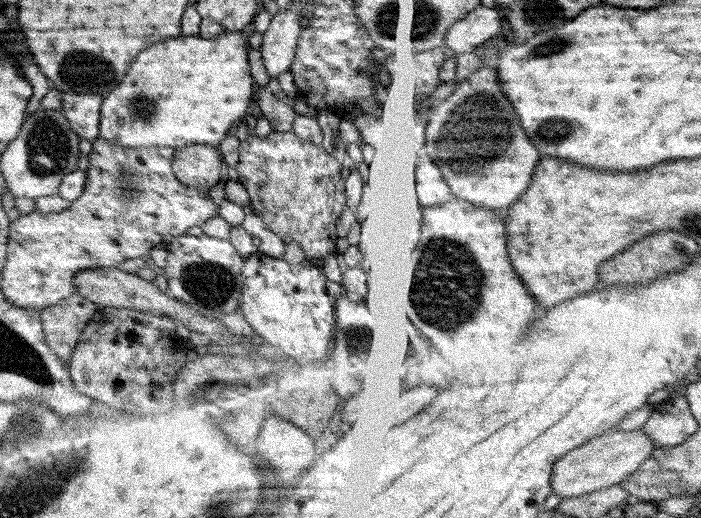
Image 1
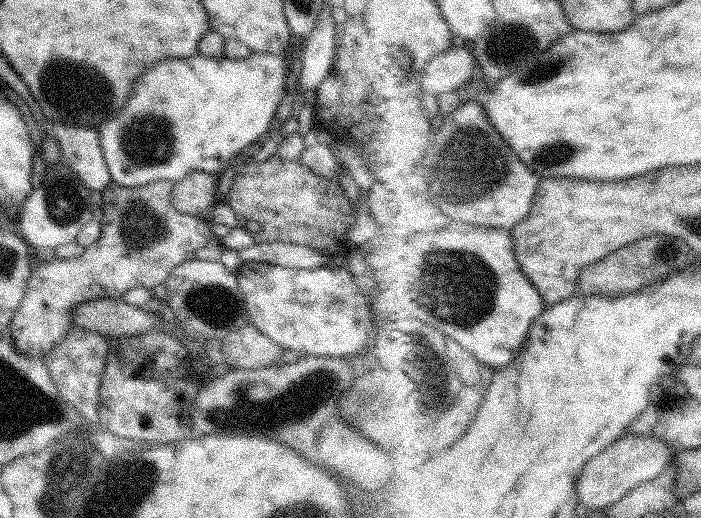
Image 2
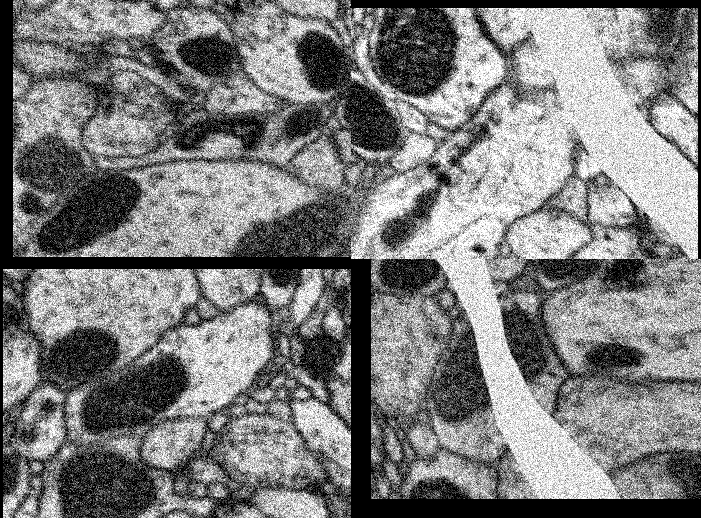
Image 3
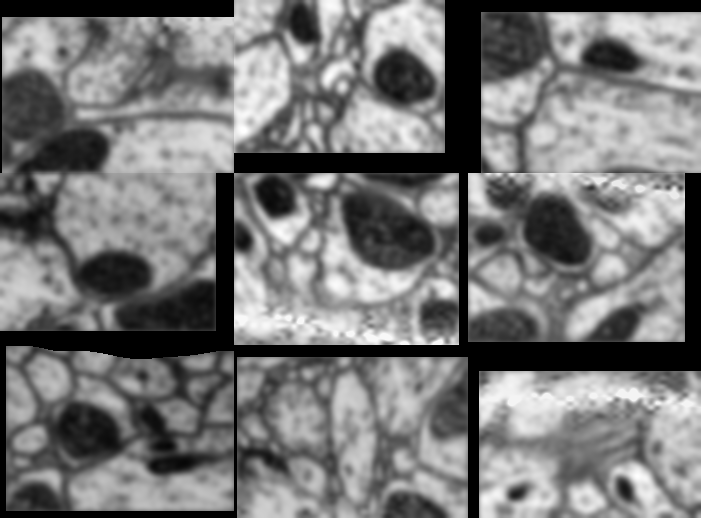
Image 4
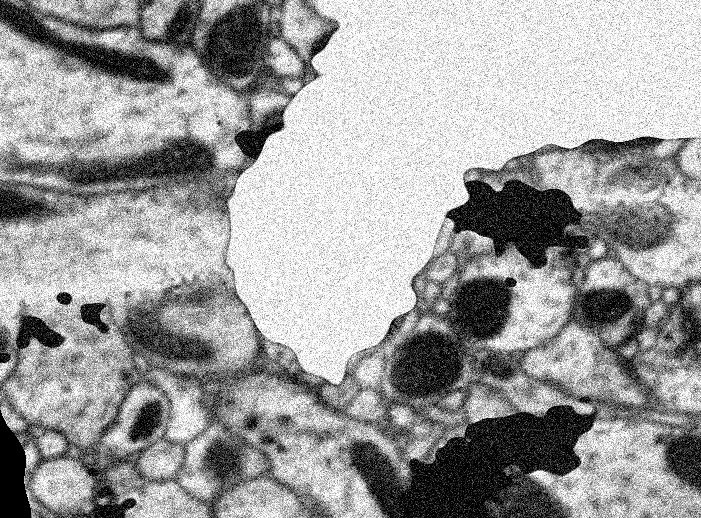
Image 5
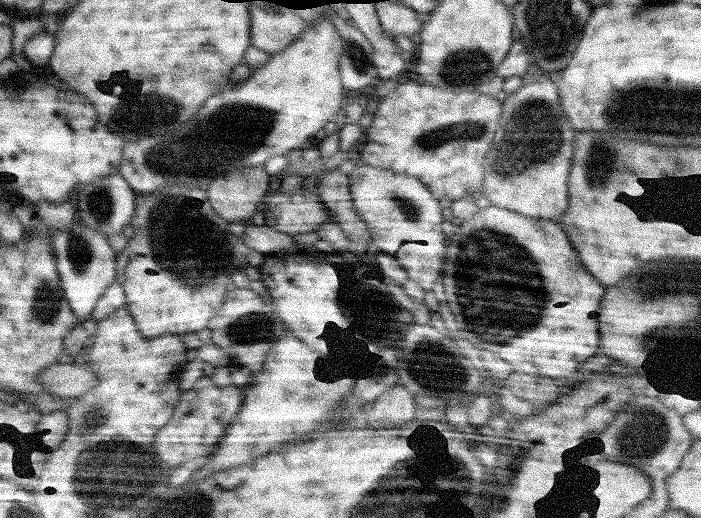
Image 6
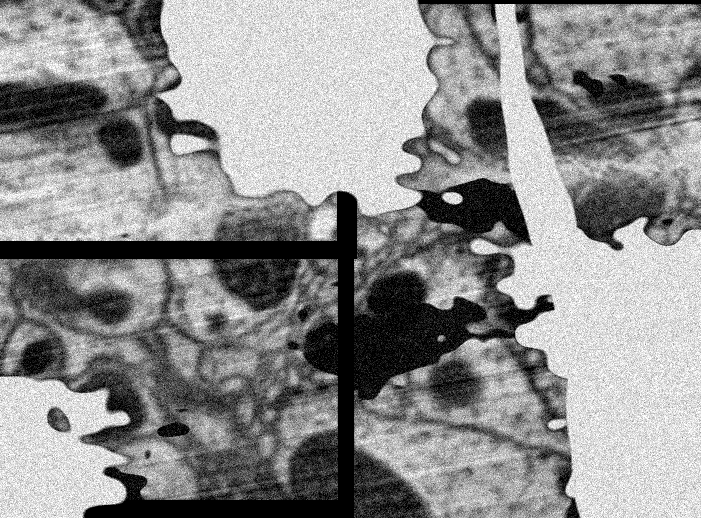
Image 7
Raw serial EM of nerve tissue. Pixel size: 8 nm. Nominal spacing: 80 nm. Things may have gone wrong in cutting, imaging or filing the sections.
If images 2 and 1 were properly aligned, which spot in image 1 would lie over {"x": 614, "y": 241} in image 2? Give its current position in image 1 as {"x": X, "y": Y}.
{"x": 622, "y": 237}

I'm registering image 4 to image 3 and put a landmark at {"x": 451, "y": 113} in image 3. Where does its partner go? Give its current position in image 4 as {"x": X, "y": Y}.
{"x": 648, "y": 234}

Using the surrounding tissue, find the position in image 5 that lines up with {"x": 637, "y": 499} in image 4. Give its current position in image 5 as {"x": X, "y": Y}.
{"x": 133, "y": 429}

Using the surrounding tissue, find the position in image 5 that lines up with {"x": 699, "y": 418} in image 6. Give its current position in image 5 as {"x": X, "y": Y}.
{"x": 169, "y": 450}

